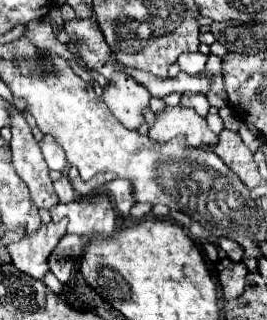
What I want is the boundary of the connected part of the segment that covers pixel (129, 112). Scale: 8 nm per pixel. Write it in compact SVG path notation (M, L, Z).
M115 71L105 85L101 99L121 125L125 125L127 129L137 129L145 121L143 109L149 105L151 95L131 75Z

